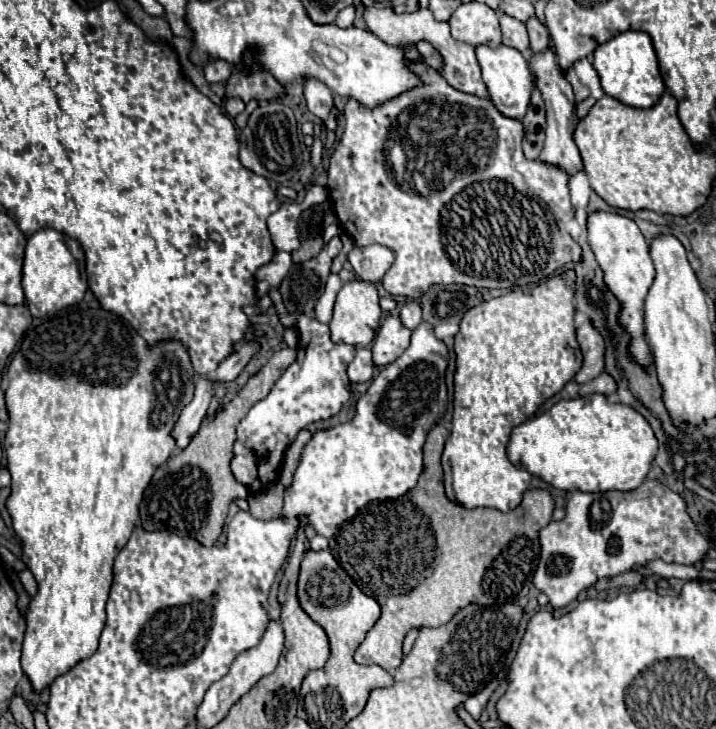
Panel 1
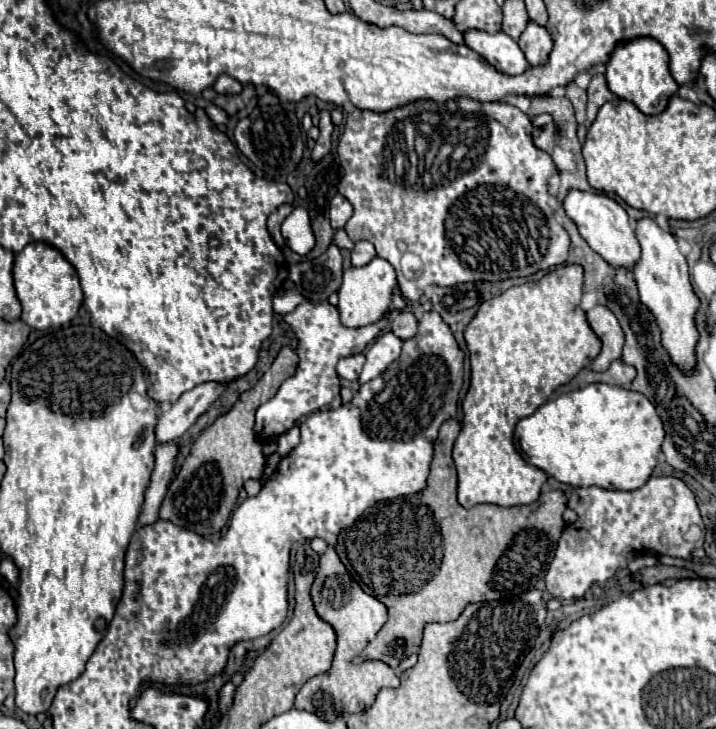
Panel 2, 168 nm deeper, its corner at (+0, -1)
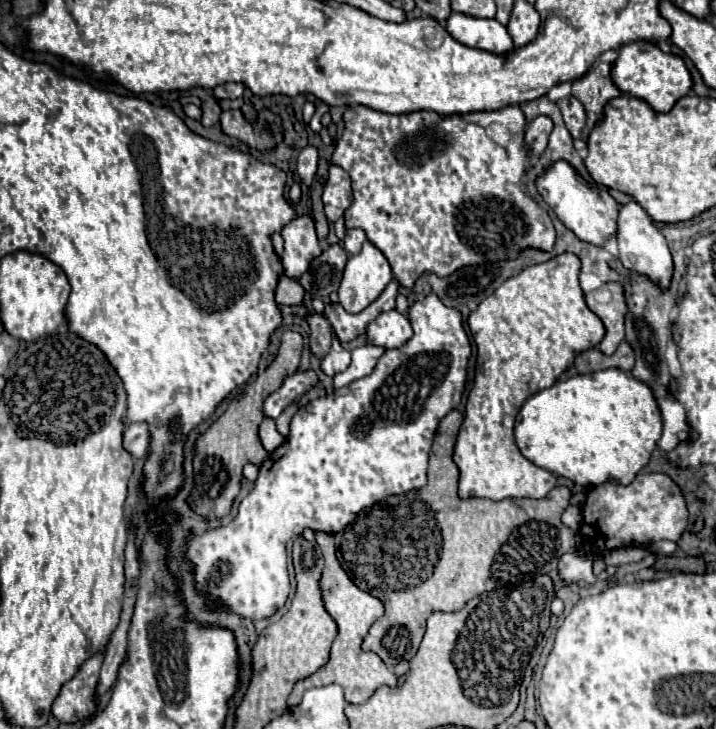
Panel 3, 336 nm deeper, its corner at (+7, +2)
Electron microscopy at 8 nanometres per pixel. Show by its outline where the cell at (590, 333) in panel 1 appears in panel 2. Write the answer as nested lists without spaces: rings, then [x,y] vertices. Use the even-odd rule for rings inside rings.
[[[596,305],[592,311],[586,313],[588,325],[592,327],[594,335],[602,343],[600,355],[592,361],[592,371],[604,371],[612,361],[616,361],[622,353],[624,345],[624,333],[618,325],[618,319],[610,309],[604,309],[602,305]]]

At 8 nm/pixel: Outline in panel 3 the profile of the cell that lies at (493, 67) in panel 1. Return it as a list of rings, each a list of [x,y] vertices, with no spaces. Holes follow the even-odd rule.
[[[453,12],[447,20],[447,32],[465,46],[483,48],[493,54],[505,54],[505,50],[513,48],[507,28],[497,20]]]

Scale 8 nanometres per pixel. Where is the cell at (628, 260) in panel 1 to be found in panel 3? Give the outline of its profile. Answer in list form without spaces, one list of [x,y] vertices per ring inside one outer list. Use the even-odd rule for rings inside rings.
[[[557,160],[545,172],[535,180],[537,192],[541,198],[553,208],[555,216],[583,242],[601,246],[603,238],[613,236],[613,230],[617,230],[617,202],[611,198],[611,194],[605,188],[599,188],[587,180],[583,180],[577,170],[565,162]]]

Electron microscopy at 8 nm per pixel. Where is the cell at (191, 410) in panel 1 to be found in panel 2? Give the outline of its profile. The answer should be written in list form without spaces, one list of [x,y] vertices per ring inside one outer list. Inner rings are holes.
[[[176,441],[156,445],[156,449],[154,449],[156,467],[154,467],[154,473],[150,479],[150,487],[146,491],[146,499],[144,499],[144,507],[142,507],[142,515],[140,515],[140,525],[148,525],[158,519],[160,501],[164,499],[164,493],[166,493],[168,483],[172,479],[180,451],[182,449]]]

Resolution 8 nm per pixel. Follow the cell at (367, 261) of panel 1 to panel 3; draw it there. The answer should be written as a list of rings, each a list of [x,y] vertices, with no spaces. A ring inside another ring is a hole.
[[[353,228],[353,230],[347,230],[345,232],[345,240],[343,240],[343,248],[349,252],[349,254],[357,254],[363,246],[363,242],[367,240],[365,232],[361,228]]]

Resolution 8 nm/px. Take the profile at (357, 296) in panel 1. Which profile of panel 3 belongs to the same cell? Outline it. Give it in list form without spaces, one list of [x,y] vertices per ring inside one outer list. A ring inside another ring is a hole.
[[[367,240],[361,252],[351,256],[345,266],[343,280],[337,290],[339,304],[347,312],[361,312],[385,290],[391,278],[389,260]]]

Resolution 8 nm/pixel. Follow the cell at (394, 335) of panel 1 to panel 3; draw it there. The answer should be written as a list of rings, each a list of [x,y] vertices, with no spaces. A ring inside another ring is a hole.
[[[359,346],[359,348],[351,350],[351,364],[345,372],[339,372],[333,376],[333,386],[343,388],[343,386],[351,384],[353,380],[359,380],[359,378],[371,374],[371,370],[375,368],[375,364],[383,352],[385,350],[377,350],[377,346]]]

